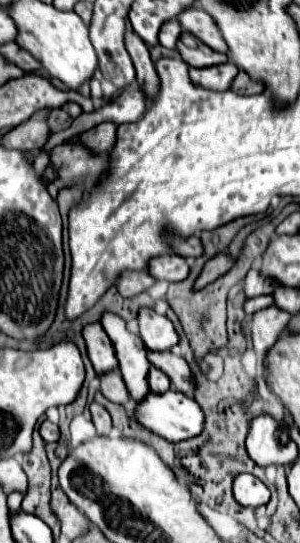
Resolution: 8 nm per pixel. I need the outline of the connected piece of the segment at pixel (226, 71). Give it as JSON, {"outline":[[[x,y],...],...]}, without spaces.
{"outline":[[[222,63],[204,69],[190,69],[190,79],[204,89],[212,91],[228,91],[234,77],[238,75],[238,67],[234,63]]]}

